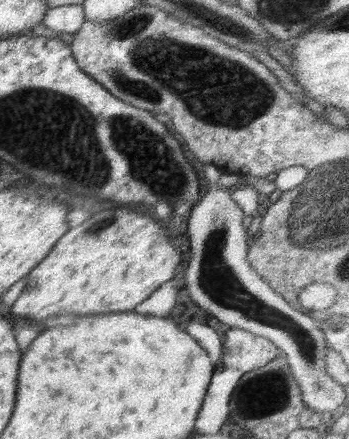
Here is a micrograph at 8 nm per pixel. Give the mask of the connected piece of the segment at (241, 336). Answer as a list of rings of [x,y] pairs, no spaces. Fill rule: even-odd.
[[[231,329],[222,337],[224,367],[234,367],[241,373],[265,367],[275,359],[278,347],[265,337],[253,335],[244,329]]]

